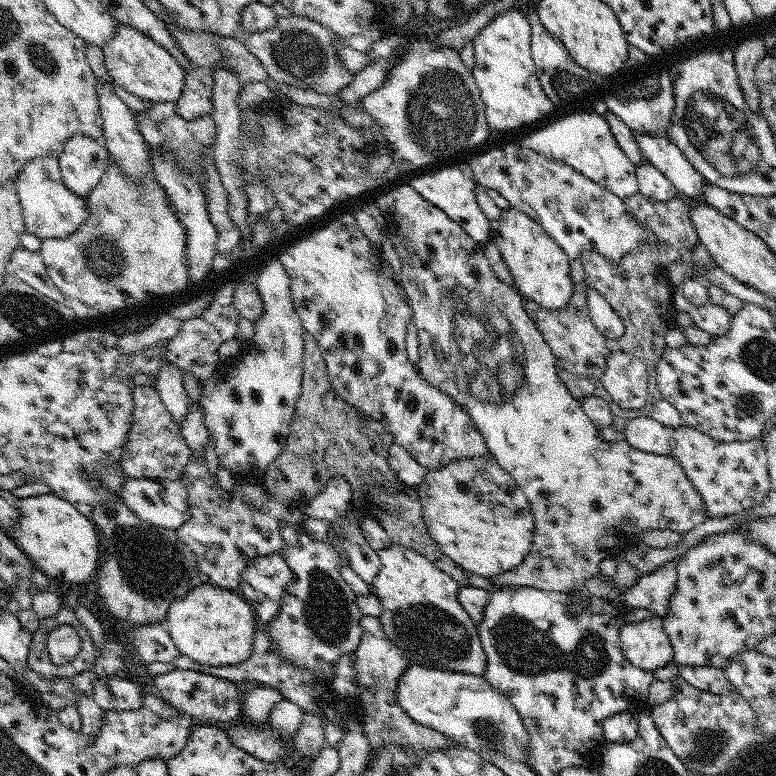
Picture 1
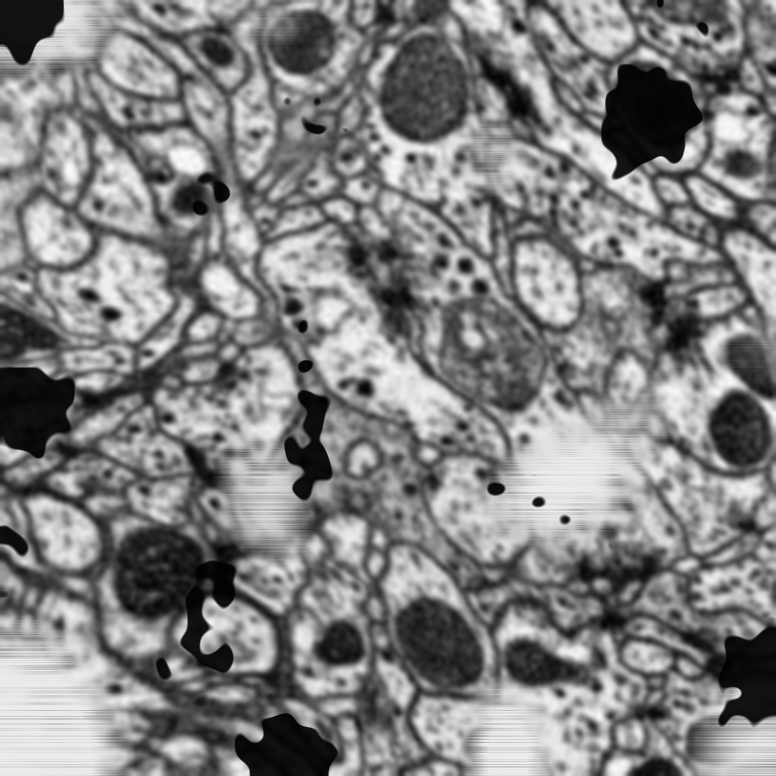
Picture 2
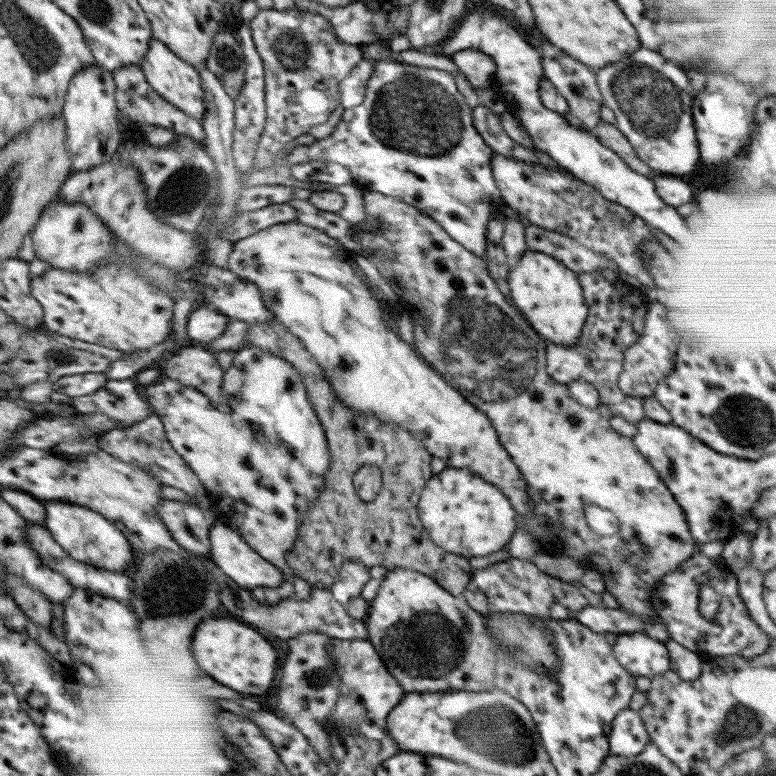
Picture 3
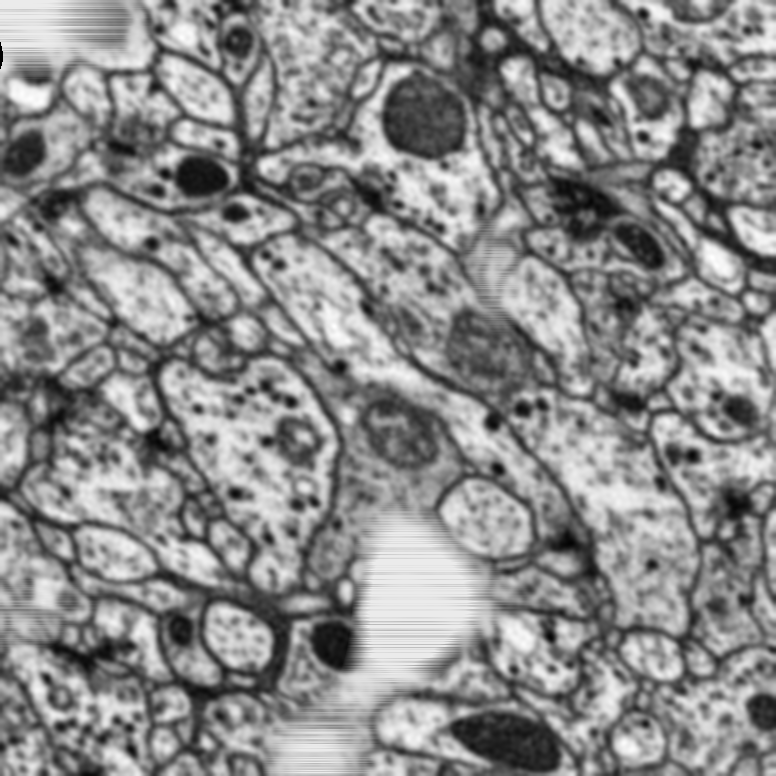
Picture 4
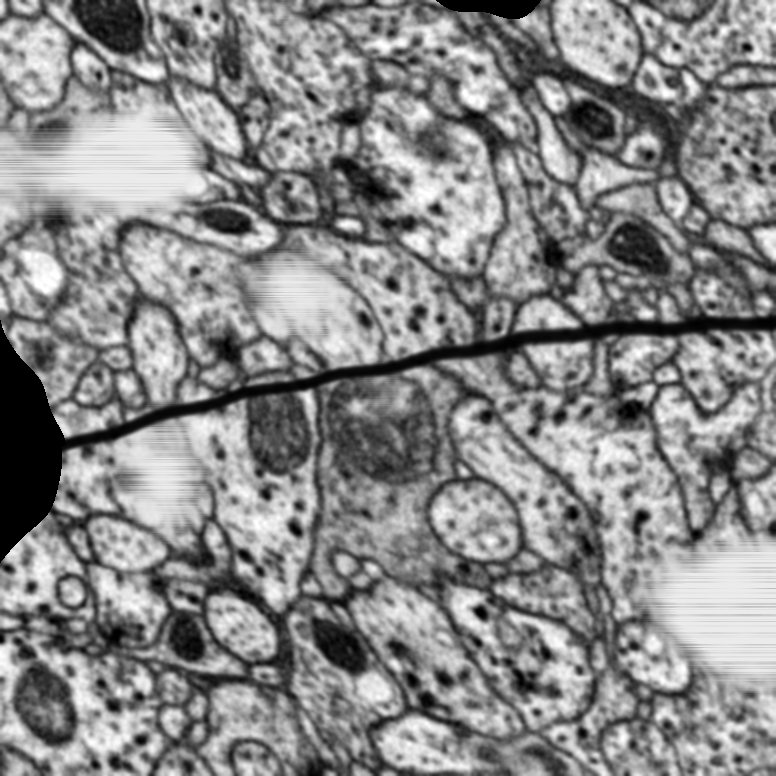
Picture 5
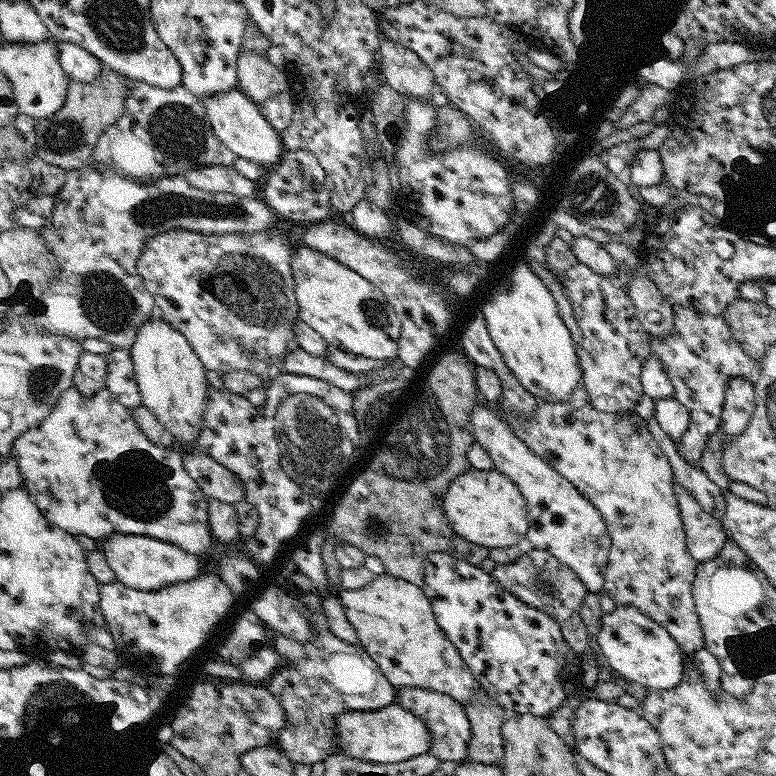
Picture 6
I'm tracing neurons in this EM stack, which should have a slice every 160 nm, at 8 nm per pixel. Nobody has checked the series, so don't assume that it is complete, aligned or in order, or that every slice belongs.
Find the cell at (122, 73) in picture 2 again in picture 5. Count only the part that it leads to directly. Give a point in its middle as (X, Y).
(217, 125)

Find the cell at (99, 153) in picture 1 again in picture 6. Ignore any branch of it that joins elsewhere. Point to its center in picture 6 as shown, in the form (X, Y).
(83, 68)

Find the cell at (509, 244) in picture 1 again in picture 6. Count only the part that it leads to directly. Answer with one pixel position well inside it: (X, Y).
(520, 313)

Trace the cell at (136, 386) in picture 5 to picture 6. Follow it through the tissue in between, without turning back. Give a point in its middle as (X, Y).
(122, 377)

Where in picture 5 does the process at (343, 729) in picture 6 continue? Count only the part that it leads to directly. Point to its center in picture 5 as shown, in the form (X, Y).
(422, 746)

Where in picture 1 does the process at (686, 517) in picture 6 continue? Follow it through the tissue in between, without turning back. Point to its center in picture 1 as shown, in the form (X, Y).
(733, 475)

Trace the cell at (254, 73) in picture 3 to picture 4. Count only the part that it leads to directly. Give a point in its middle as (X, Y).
(258, 96)

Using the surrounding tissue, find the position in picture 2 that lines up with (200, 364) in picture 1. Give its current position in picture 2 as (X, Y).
(192, 387)

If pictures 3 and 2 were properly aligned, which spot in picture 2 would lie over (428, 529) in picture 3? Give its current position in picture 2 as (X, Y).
(435, 518)

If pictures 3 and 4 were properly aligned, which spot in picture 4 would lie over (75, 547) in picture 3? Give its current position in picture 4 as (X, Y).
(87, 566)

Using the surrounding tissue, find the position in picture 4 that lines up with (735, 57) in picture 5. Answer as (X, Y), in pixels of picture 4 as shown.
(745, 52)

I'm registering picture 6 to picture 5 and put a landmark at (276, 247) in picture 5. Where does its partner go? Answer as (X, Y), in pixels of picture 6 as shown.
(285, 242)

